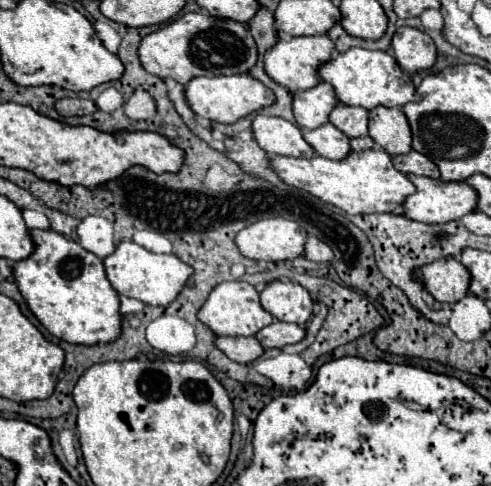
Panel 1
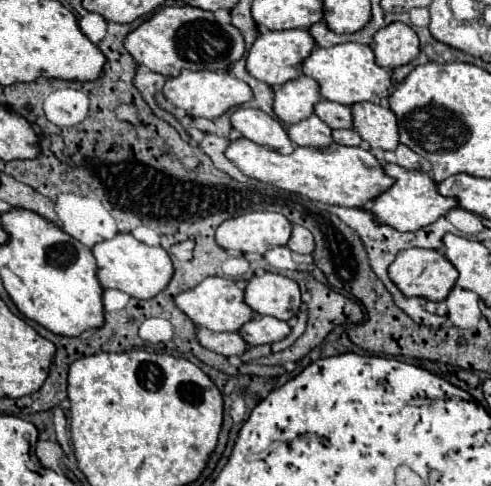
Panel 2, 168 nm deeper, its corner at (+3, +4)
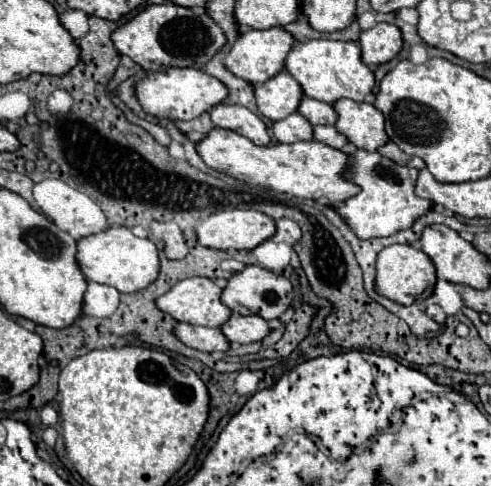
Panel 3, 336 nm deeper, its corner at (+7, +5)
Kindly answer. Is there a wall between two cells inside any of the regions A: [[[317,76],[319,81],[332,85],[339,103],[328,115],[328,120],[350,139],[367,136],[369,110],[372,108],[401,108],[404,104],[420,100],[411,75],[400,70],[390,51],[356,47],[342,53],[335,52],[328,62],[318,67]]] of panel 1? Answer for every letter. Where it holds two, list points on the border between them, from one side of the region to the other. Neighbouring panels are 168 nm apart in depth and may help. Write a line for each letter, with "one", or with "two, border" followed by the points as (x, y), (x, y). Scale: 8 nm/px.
A: two, border (339, 103), (364, 107), (368, 111)

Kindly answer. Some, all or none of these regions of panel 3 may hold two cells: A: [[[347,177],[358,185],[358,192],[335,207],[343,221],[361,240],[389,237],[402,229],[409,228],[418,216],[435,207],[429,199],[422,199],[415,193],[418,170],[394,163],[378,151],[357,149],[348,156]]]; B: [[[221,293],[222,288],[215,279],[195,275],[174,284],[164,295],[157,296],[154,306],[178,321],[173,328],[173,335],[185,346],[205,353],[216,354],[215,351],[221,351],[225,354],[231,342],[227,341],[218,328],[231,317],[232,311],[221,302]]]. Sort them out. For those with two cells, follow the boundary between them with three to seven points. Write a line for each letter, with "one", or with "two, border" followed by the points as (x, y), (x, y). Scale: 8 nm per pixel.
A: one
B: two, border (178, 322), (183, 321), (217, 328)

